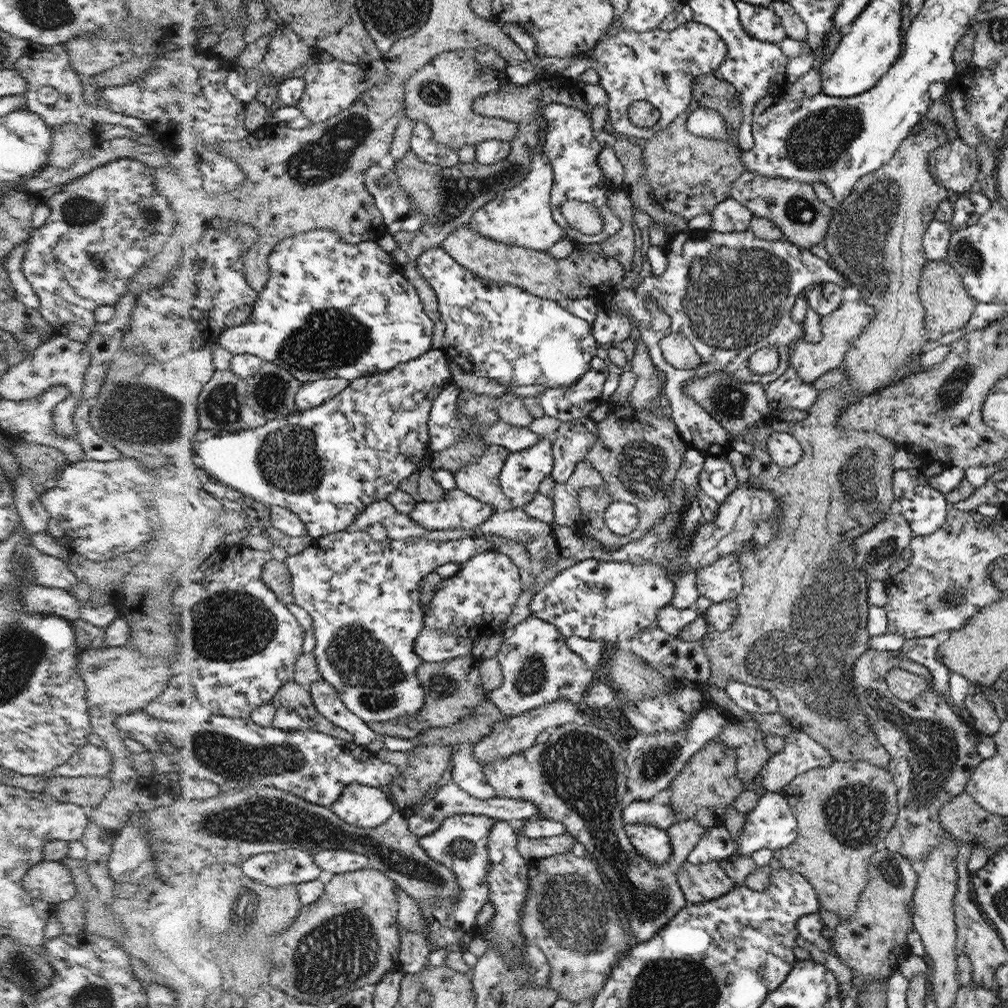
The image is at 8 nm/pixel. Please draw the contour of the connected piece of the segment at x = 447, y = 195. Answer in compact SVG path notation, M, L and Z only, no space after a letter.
M549 74L542 80L530 82L527 85L517 85L505 81L498 92L488 92L480 96L473 104L473 111L483 117L503 118L517 124L517 135L509 142L512 151L508 158L496 164L485 165L480 163L458 163L451 167L434 166L424 162L418 154L411 151L396 164L395 171L401 176L402 184L411 194L414 202L427 214L427 221L414 242L408 246L411 256L410 264L404 266L405 276L409 277L412 284L417 287L422 300L425 303L426 312L433 320L432 346L441 349L442 339L445 333L445 324L439 313L437 296L430 282L426 280L418 266L419 258L430 248L442 245L446 237L454 229L468 224L478 210L497 198L502 192L518 186L527 179L533 166L533 154L540 150L538 141L542 140L543 132L538 122L538 116L542 115L542 108L548 104L560 104L570 106L586 114L590 114L589 106L583 101L581 89L576 86L578 82L567 79L560 74Z

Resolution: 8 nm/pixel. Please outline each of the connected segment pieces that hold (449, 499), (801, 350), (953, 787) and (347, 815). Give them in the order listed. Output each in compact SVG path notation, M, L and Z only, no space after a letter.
M453 489L448 492L444 500L438 502L423 501L420 499L414 512L410 516L418 525L426 527L428 530L448 530L448 529L470 529L474 530L480 527L493 515L493 509L470 496L469 493L459 489Z
M863 298L855 301L843 301L834 312L821 316L819 325L822 338L820 342L805 344L797 340L791 353L791 365L805 383L811 383L826 372L839 368L845 359L851 342L861 334L867 324L874 318L875 310Z
M869 647L869 650L858 659L857 668L854 671L854 695L860 704L859 707L862 707L867 714L868 724L877 734L879 743L884 745L889 752L890 760L886 769L890 771L893 780L898 780L897 787L902 788L902 792L897 792L897 802L902 804L903 819L898 820L898 828L890 831L890 836L884 840L884 846L894 852L899 852L911 863L915 860L924 861L929 858L933 848L947 838L948 832L939 821L940 809L945 802L965 792L975 771L974 766L980 766L984 760L979 755L978 738L976 738L976 748L974 748L972 730L966 724L962 724L959 714L952 712L952 707L945 701L945 698L933 691L931 688L933 675L925 666L916 664L913 660L906 662L908 672L927 678L928 687L920 698L906 702L889 691L888 672L890 669L902 668L903 655L900 648L892 651L879 651Z
M358 783L350 785L332 808L346 822L364 828L382 826L398 812L382 788Z

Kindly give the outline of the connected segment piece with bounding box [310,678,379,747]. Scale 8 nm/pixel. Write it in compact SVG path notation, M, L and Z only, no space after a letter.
M324 678L315 682L310 689L318 710L337 726L352 732L356 743L364 747L379 738L364 718L348 708L337 688Z

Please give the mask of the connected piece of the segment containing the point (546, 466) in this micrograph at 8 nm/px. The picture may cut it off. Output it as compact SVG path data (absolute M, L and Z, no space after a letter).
M542 436L538 445L526 451L510 452L505 460L505 467L500 475L500 486L512 504L512 510L522 510L534 500L539 492L542 481L551 475L554 468L554 450L552 449L552 436Z

